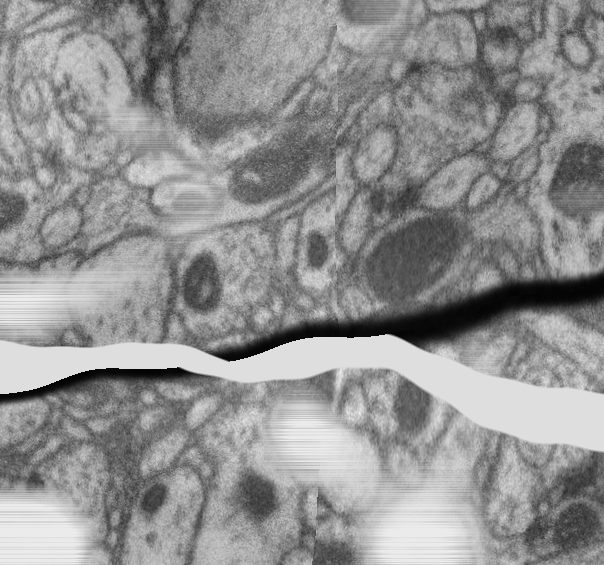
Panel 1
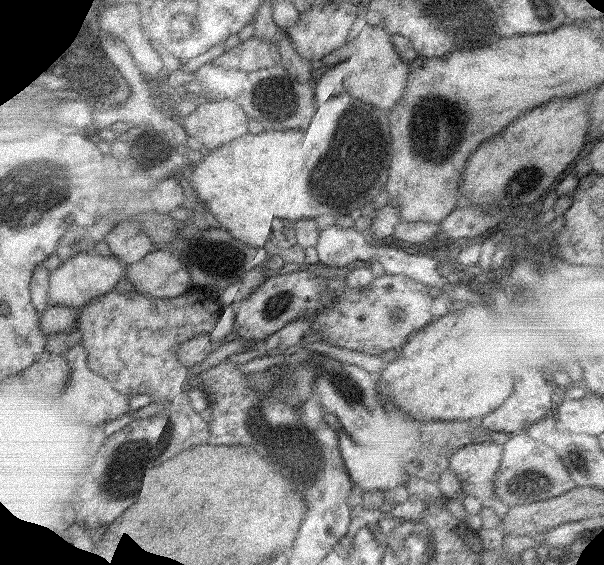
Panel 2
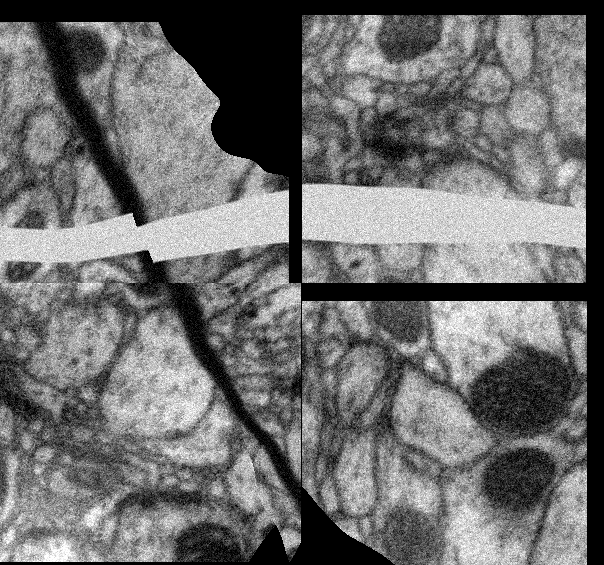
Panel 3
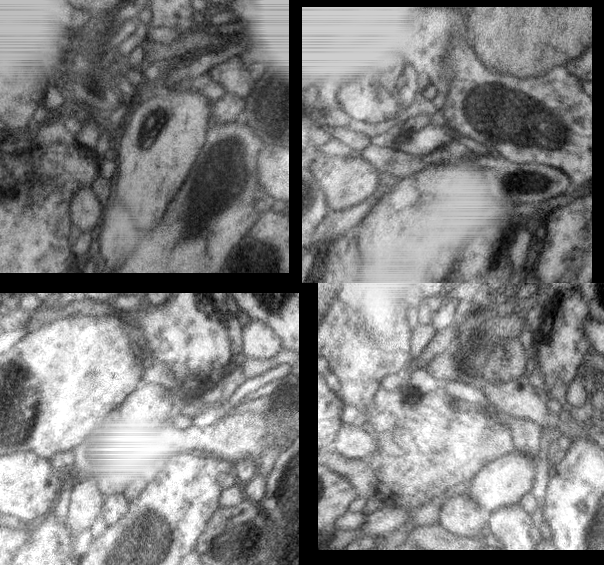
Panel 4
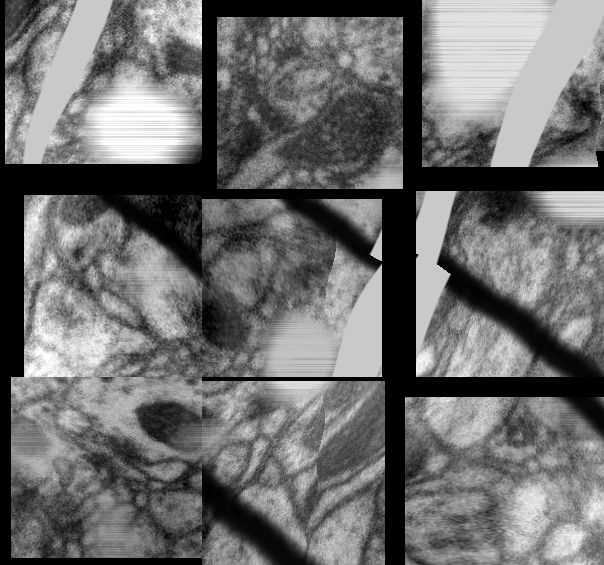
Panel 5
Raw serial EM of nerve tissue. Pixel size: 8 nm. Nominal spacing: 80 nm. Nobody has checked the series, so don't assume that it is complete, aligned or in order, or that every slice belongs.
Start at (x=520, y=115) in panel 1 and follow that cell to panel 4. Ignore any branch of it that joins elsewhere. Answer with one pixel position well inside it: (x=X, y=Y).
(x=504, y=483)

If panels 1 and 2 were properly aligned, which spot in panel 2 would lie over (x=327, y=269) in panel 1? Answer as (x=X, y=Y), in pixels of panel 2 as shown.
(x=275, y=291)

